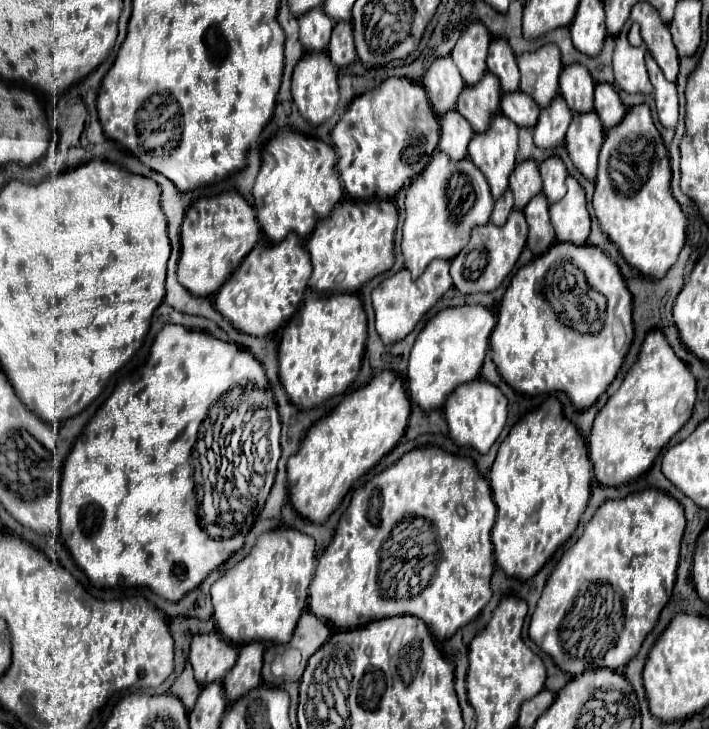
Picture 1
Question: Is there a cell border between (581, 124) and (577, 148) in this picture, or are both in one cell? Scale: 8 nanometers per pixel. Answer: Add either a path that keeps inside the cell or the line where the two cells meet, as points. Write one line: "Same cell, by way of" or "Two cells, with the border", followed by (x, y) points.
Same cell, by way of (580, 137)

